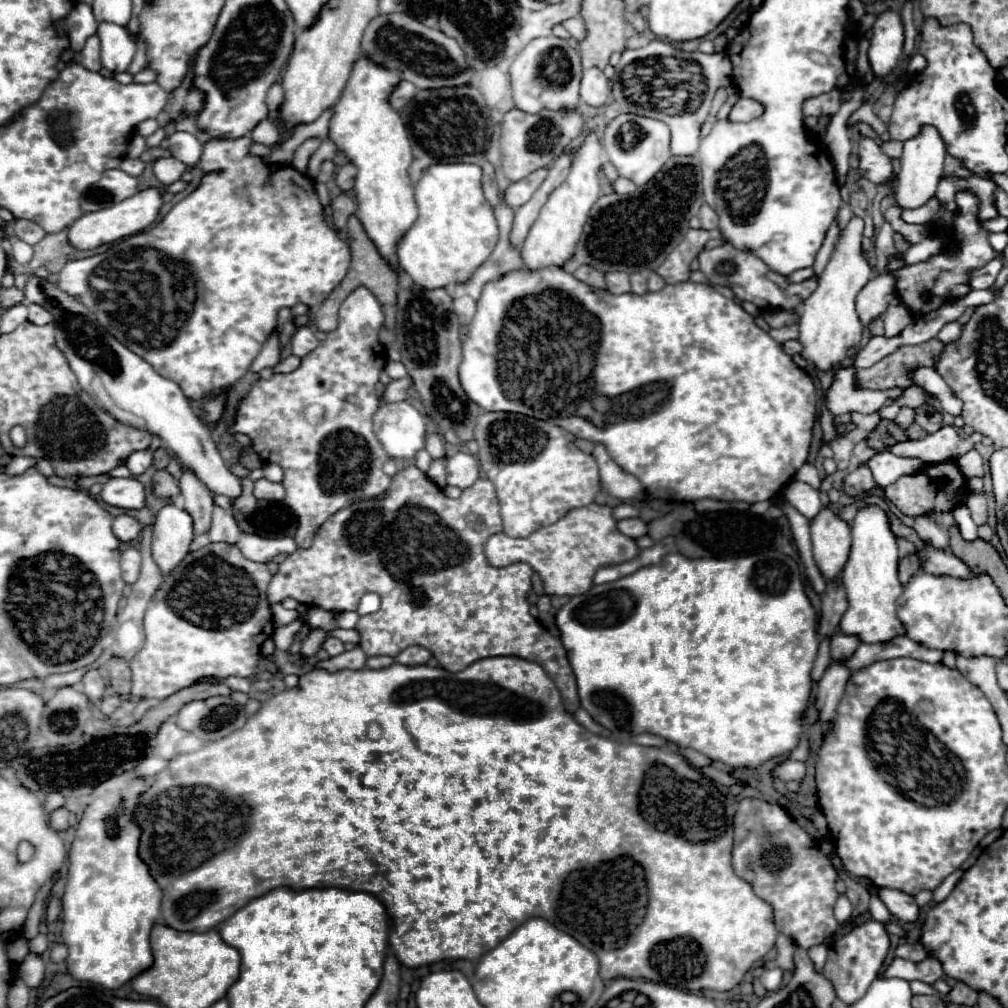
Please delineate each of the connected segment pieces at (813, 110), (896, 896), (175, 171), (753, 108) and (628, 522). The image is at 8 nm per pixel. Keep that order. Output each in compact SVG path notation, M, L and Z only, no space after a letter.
M834 89L830 93L826 93L826 95L808 99L804 103L802 115L804 117L828 117L828 115L838 113L838 109L840 109L840 91Z
M878 889L878 897L898 921L910 923L918 917L918 905L914 903L914 897L896 889Z
M168 157L168 159L158 159L158 161L154 161L152 169L154 169L154 175L158 177L158 181L160 181L162 185L168 185L168 183L178 181L180 175L182 175L188 167L186 167L184 163L180 163L178 159Z
M740 97L736 101L736 105L732 107L732 111L728 115L728 121L740 121L740 123L744 123L744 121L752 121L758 115L762 115L762 107L756 101L752 101L752 99L742 99Z
M620 519L616 523L616 527L620 529L620 533L624 533L626 537L632 537L632 539L646 535L646 523L642 519Z

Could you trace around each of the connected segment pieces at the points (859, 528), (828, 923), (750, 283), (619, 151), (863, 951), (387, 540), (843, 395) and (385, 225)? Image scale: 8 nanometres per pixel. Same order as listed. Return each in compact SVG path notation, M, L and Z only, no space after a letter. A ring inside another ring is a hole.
M866 507L858 511L852 523L852 551L842 569L842 585L848 595L848 609L840 621L842 633L860 637L862 643L892 641L900 633L906 635L904 625L896 617L896 599L904 591L898 581L898 547L896 537L888 527L888 517L878 507Z
M742 799L734 815L734 841L736 841L736 853L732 855L736 861L736 873L742 877L742 863L744 863L746 869L754 875L750 885L760 899L772 905L774 925L780 933L794 939L794 943L802 949L822 945L826 939L834 935L834 931L838 929L838 923L834 919L832 909L838 899L838 891L834 887L838 881L838 873L830 863L830 859L812 841L812 837L782 807L770 805L766 801L756 803L756 799Z
M722 243L714 249L702 249L698 255L700 271L710 279L714 285L726 285L732 289L732 293L742 301L752 301L758 309L784 309L784 311L798 311L800 303L810 297L810 293L818 285L818 277L810 277L802 283L790 283L784 275L772 273L764 261L754 257L752 253L744 253L740 249L734 249L732 243Z
M622 113L618 115L614 121L610 121L610 125L604 129L602 135L602 143L604 149L608 153L610 163L618 169L618 173L626 179L632 179L636 185L646 185L660 169L662 165L668 161L670 153L670 131L668 125L656 119L648 119L648 117L638 117L638 115L630 115L630 113ZM622 135L636 135L636 143L632 149L622 149Z
M872 919L852 929L846 937L828 943L828 959L824 965L824 975L834 983L838 997L846 1005L852 1005L852 1001L858 1001L860 997L864 997L864 993L868 991L868 985L882 971L882 961L886 957L888 947L890 947L890 939L884 925Z
M412 465L392 477L392 485L382 497L354 503L322 523L314 535L312 547L294 551L278 565L268 587L268 601L274 605L292 597L308 607L342 613L356 611L362 595L378 593L382 599L380 609L376 613L362 615L356 625L356 631L360 633L360 647L368 657L396 657L406 647L420 645L436 657L442 669L458 673L484 657L516 655L542 665L558 685L566 711L574 713L580 707L580 701L566 651L560 639L530 615L526 595L530 591L532 567L526 563L494 567L484 559L486 539L500 531L500 505L496 489L488 479L478 479L472 487L464 489L458 499L448 499L440 487L426 479L424 471Z
M842 367L834 371L832 385L828 387L824 399L826 407L834 415L846 415L850 411L860 411L860 413L878 413L886 399L892 399L900 393L900 389L888 389L888 391L868 391L868 389L854 389L852 385L854 369L852 367Z
M358 59L354 63L352 75L338 103L334 105L334 117L330 119L330 139L340 151L358 167L356 175L356 217L364 225L364 231L374 241L380 255L390 263L390 267L400 275L402 269L394 263L396 245L400 237L414 225L418 217L414 183L408 177L408 167L412 163L412 151L406 135L406 127L400 115L390 107L388 97L400 81L398 73L392 69L382 69L368 59Z

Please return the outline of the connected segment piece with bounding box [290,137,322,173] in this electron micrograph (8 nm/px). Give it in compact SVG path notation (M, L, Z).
M312 137L312 139L306 139L298 149L296 149L296 155L294 155L294 159L292 159L292 167L294 169L298 169L300 173L306 173L306 163L308 163L308 157L320 147L320 143L322 143L322 139L318 139L318 137Z

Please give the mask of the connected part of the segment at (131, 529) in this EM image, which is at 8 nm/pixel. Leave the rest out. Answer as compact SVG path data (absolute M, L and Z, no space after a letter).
M118 515L112 523L112 531L120 541L134 541L134 539L138 539L142 525L140 525L140 521L136 521L130 515Z

